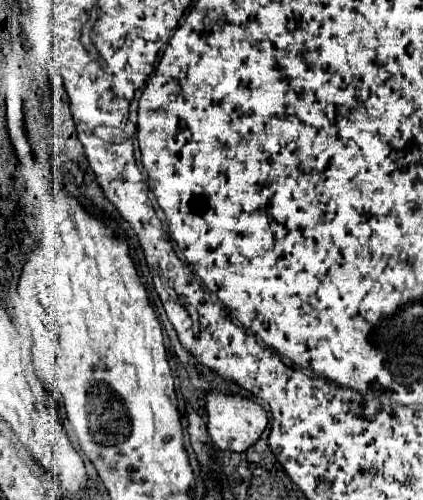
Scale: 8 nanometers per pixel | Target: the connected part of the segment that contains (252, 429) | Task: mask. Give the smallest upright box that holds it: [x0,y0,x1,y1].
[206,391,268,453]

